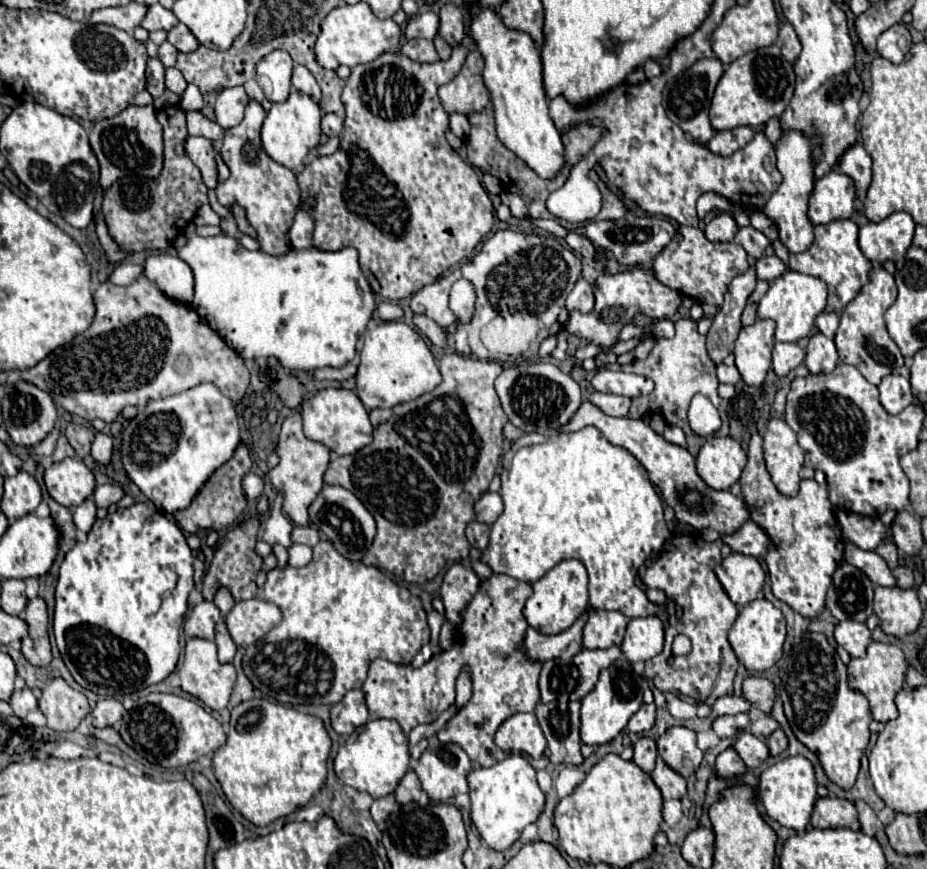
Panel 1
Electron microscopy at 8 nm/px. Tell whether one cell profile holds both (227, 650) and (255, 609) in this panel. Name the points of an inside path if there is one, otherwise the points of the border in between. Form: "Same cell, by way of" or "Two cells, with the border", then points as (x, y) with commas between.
Two cells, with the border (223, 618), (227, 630), (229, 631), (231, 638), (233, 638), (233, 642), (235, 642), (235, 644), (240, 649)

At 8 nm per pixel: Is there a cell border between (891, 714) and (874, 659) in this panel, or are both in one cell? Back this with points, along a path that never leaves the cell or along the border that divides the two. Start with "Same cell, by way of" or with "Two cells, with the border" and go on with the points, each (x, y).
Same cell, by way of (883, 694)

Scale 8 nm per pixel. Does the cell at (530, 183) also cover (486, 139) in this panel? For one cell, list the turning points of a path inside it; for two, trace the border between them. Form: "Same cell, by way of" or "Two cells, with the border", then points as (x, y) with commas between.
Same cell, by way of (511, 162)

